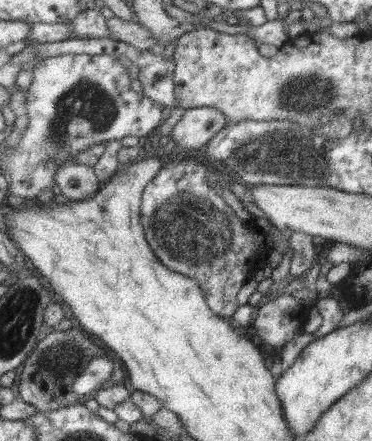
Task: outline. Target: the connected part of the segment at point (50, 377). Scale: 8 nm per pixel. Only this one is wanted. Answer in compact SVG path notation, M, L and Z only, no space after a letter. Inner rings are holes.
M56 328L46 330L46 335L41 338L36 348L28 355L23 364L21 372L21 381L19 384L20 399L29 404L36 406L38 411L56 411L72 404L81 403L94 398L94 394L78 395L73 393L72 376L77 377L85 370L85 367L95 358L110 358L115 362L114 385L128 383L129 372L125 362L112 352L106 344L96 344L98 340L92 340L94 336L86 334L84 330L72 328L72 330L62 330L62 332L54 332ZM72 356L76 360L72 360ZM72 362L76 362L72 366ZM74 368L76 371L74 372Z

